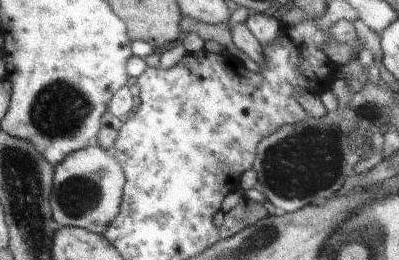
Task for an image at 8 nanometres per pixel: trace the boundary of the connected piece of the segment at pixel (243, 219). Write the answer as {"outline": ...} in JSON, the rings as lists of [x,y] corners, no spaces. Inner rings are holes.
{"outline":[[[246,197],[241,198],[234,208],[224,213],[222,226],[219,227],[219,239],[232,237],[241,229],[260,221],[266,215],[268,215],[266,208],[261,203]]]}

